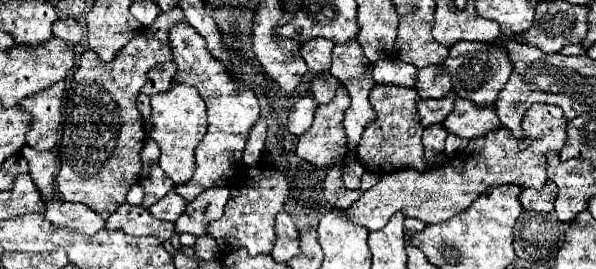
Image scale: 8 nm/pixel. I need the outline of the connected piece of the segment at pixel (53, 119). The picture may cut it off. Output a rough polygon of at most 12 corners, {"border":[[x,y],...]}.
{"border":[[62,80],[20,102],[34,116],[26,146],[58,145],[66,84]]}

